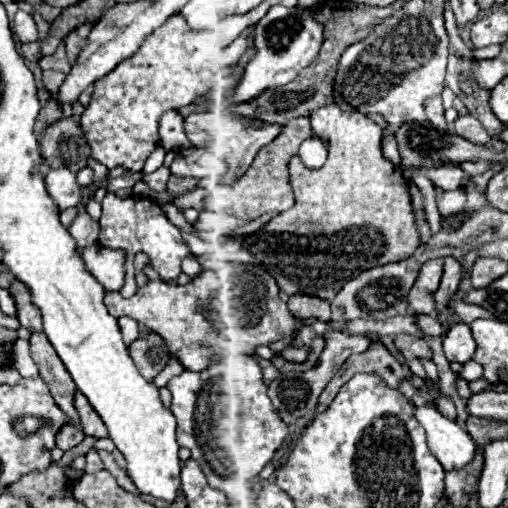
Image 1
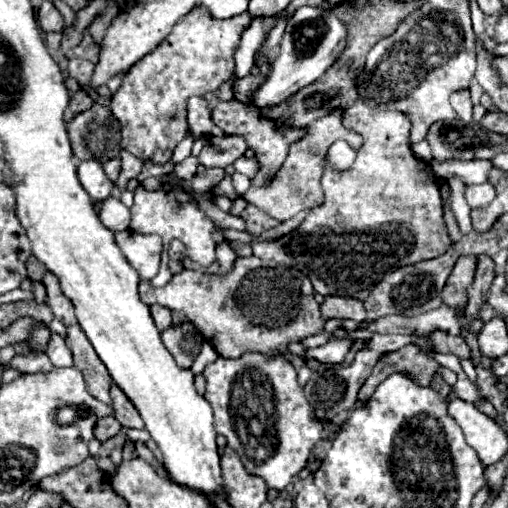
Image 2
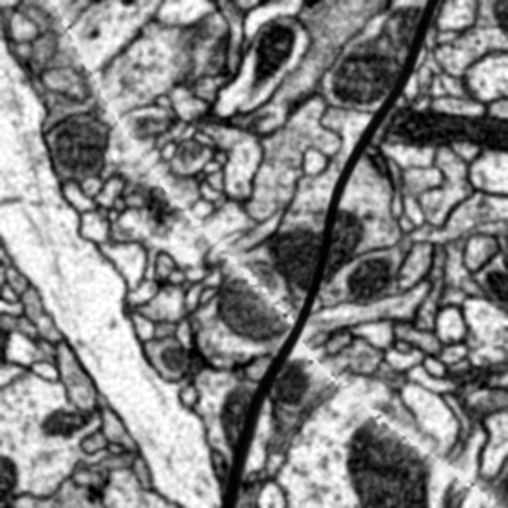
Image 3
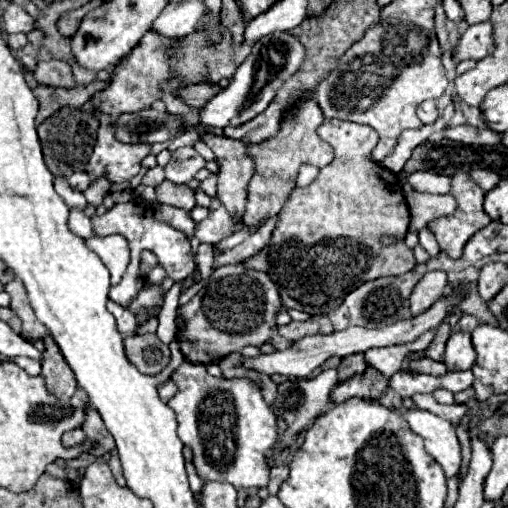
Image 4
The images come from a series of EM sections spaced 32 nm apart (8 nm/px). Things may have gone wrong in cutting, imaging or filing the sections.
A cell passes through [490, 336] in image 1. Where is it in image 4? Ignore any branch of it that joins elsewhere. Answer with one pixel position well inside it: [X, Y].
[502, 365]

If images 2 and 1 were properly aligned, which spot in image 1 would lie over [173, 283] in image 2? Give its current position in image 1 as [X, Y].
[140, 295]

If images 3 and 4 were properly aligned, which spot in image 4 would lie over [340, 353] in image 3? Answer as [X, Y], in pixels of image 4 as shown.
[351, 376]

